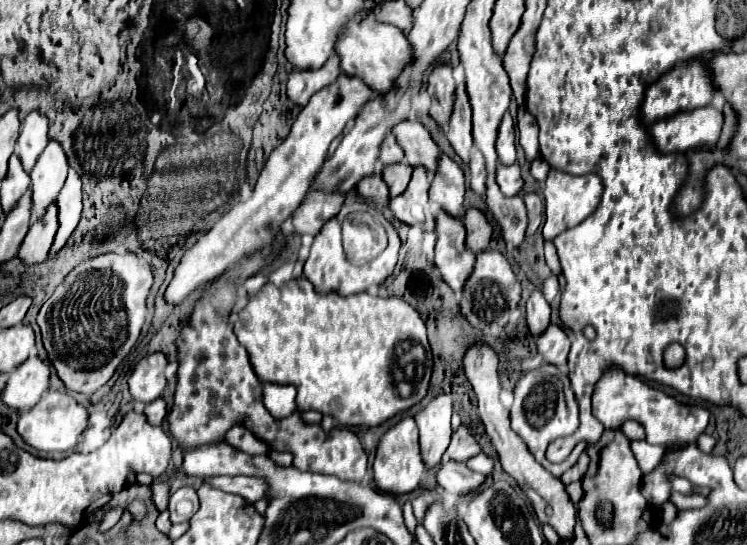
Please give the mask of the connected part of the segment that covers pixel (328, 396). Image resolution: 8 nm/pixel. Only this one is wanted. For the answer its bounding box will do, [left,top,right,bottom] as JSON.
[235,278,431,426]

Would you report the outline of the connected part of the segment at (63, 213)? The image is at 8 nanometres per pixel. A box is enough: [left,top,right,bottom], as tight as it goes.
[49,168,81,256]

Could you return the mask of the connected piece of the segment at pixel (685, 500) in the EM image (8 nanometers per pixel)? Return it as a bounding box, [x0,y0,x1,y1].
[671,492,707,510]

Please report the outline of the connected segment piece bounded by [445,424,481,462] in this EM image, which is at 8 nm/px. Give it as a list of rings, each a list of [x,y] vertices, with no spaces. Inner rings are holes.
[[[461,424],[453,432],[453,436],[451,436],[451,444],[449,444],[445,456],[447,458],[453,458],[457,462],[465,462],[467,458],[471,458],[471,456],[475,456],[479,452],[481,452],[481,448],[479,448],[477,440],[471,436],[471,432],[467,430],[467,426]]]

